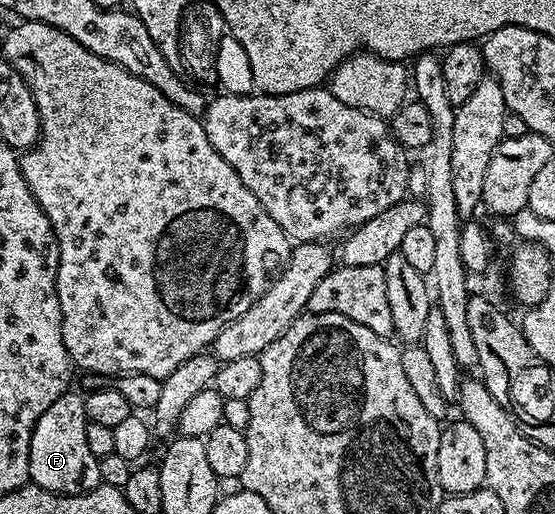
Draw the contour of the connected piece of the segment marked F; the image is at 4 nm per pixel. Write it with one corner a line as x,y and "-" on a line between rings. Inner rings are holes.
67,391
50,404
48,411
36,419
28,451
30,481
44,491
63,493
65,497
84,495
102,484
98,457
88,447
86,398
80,392

